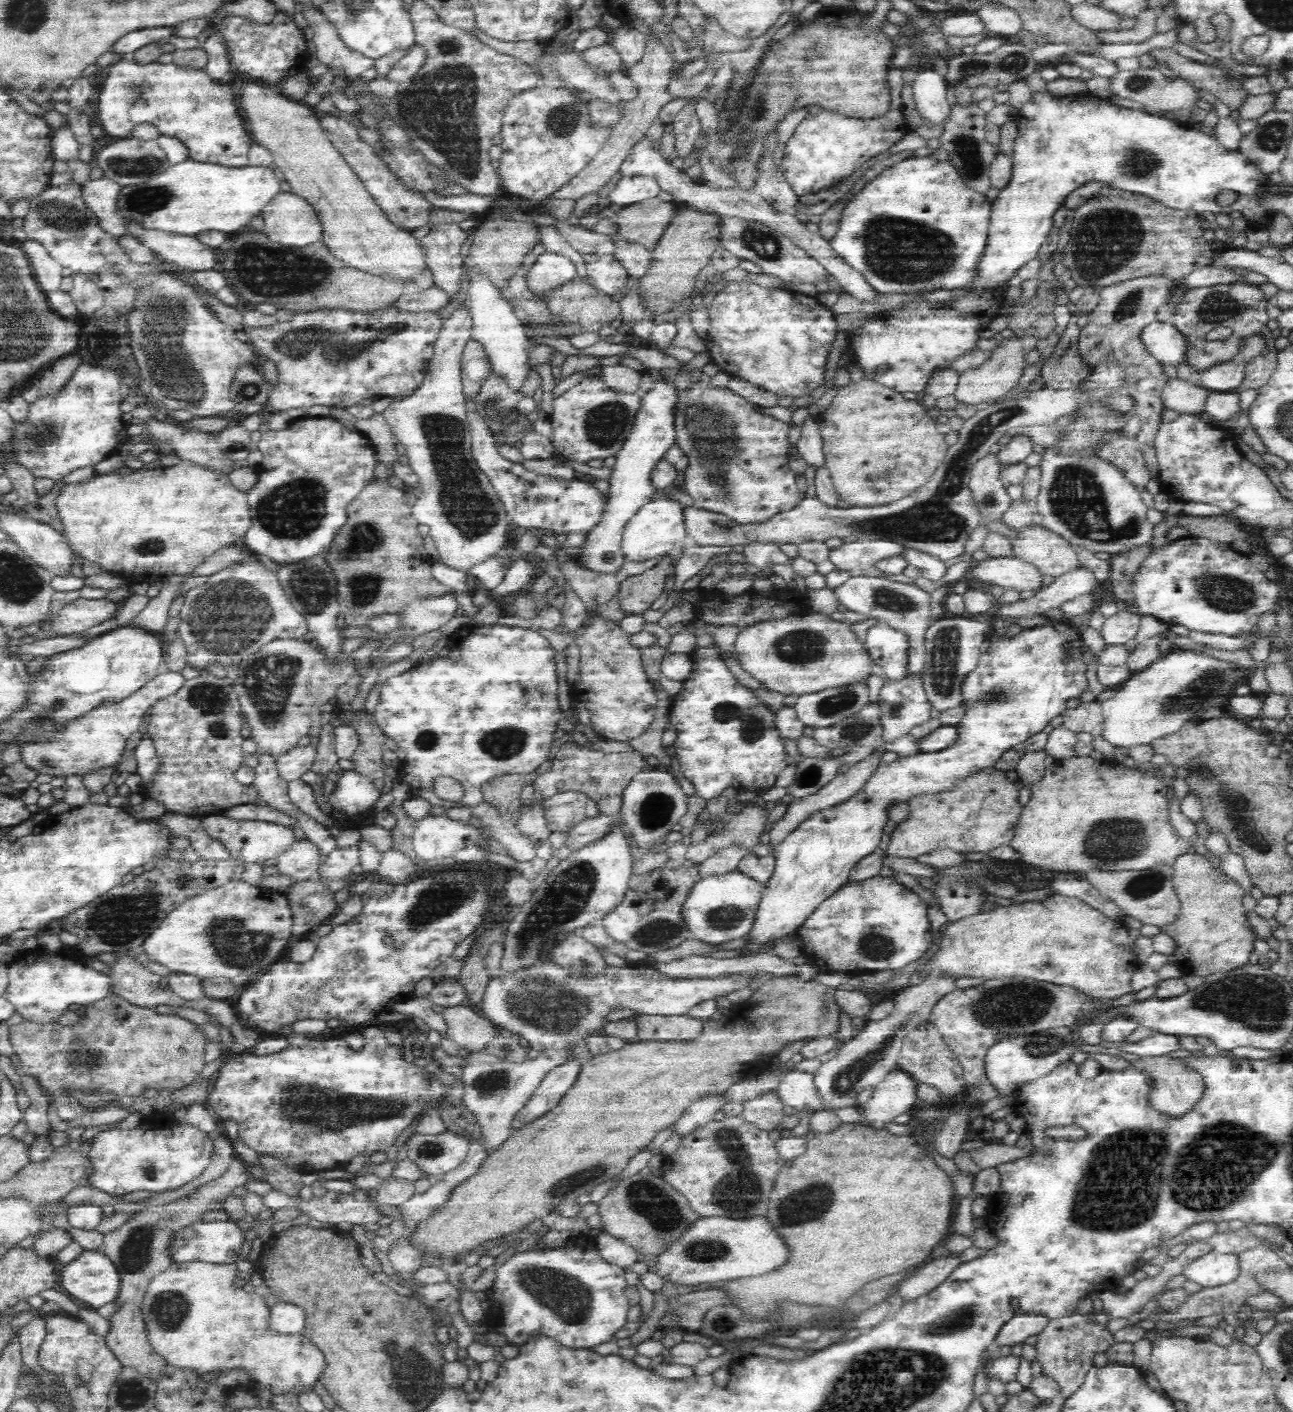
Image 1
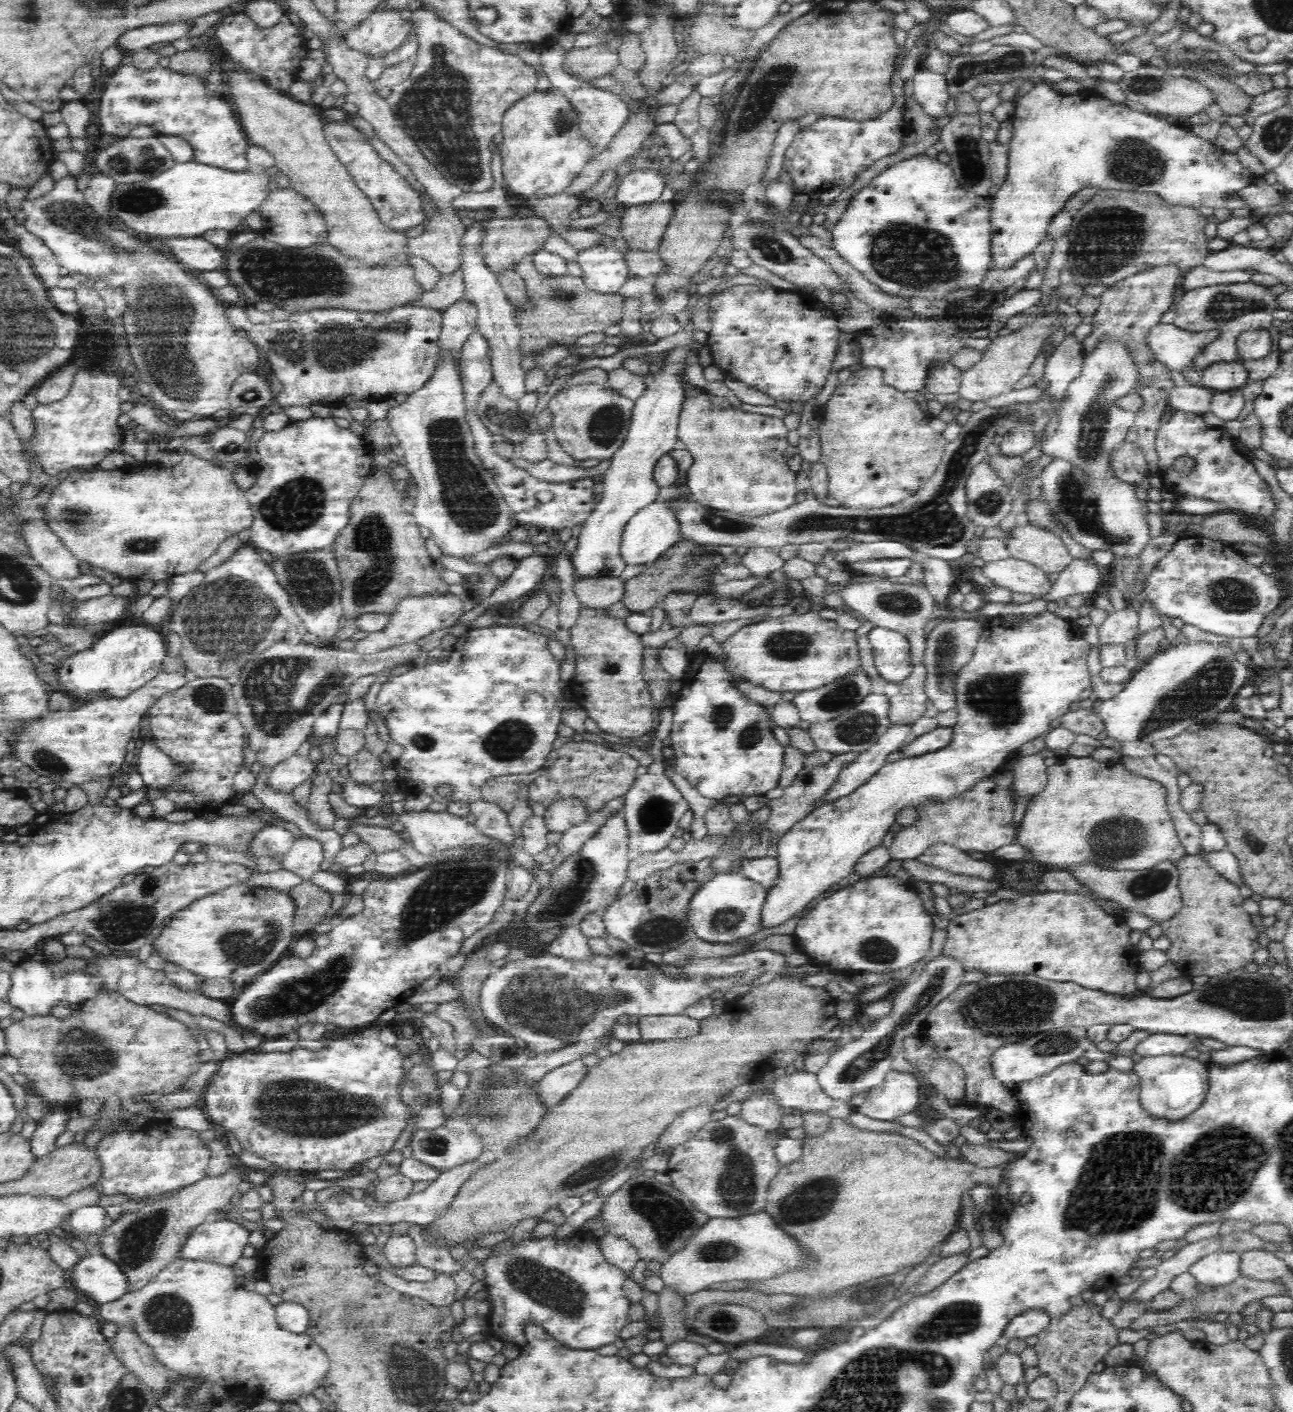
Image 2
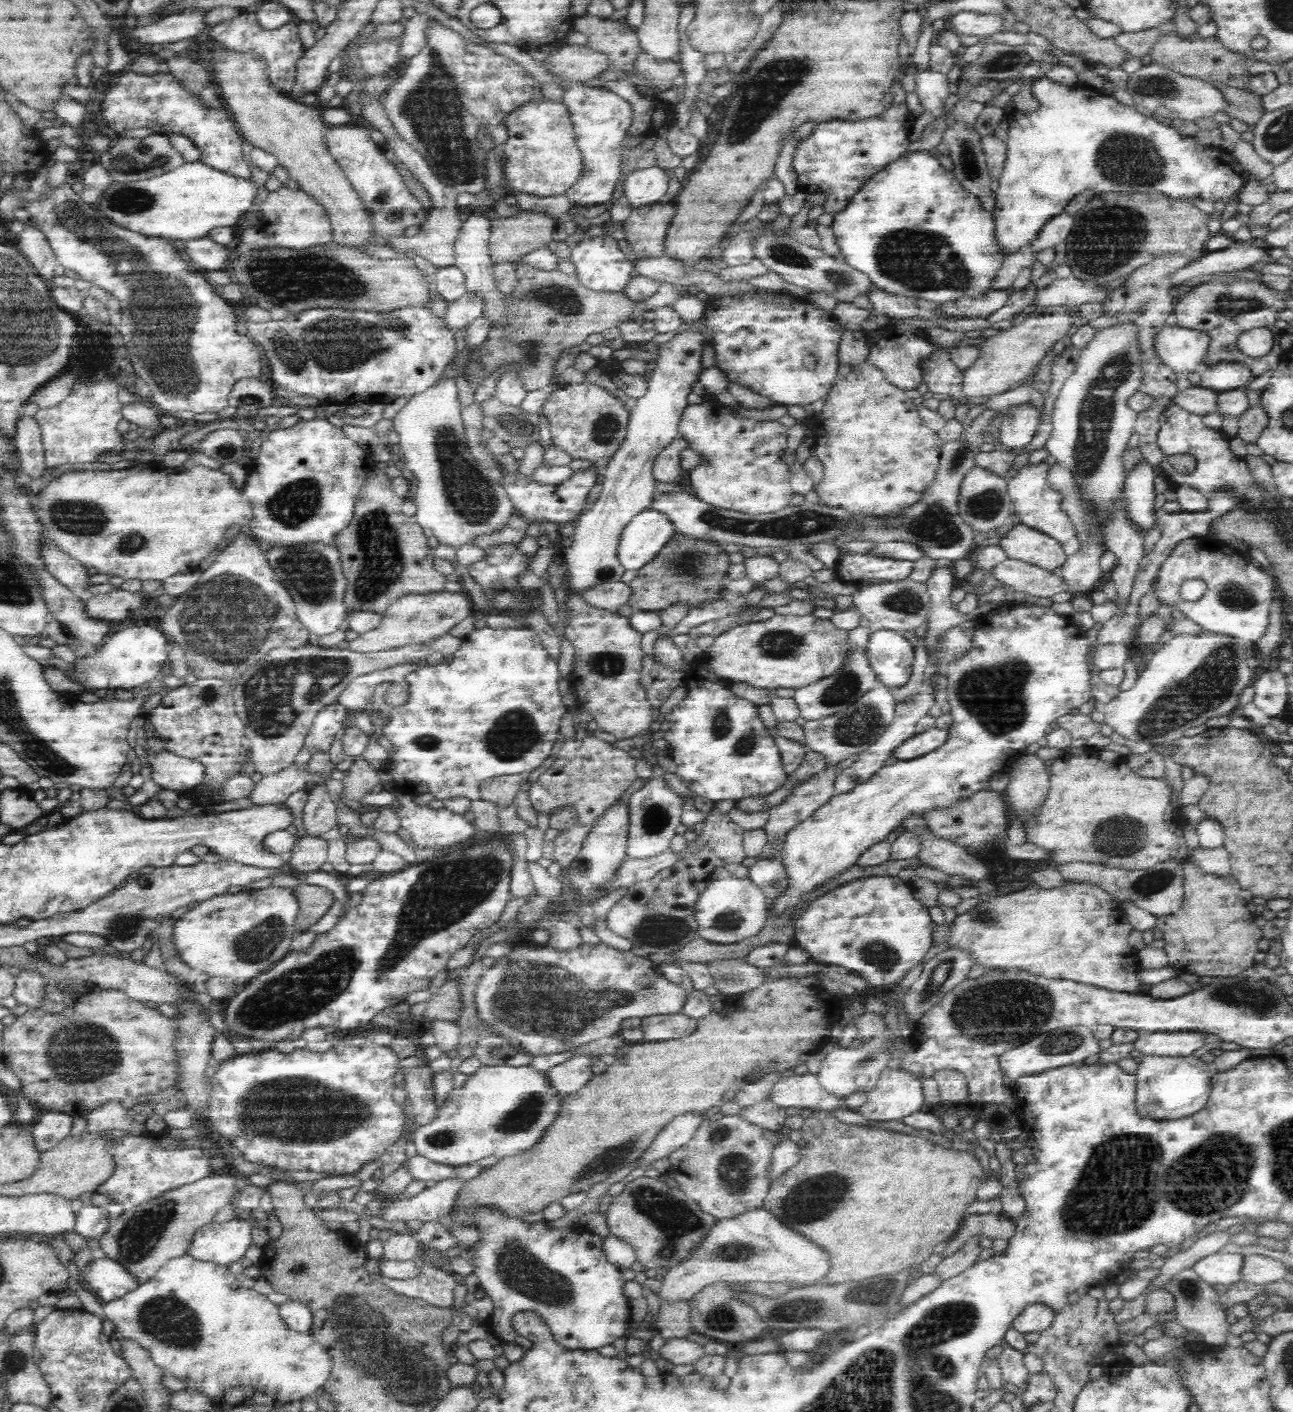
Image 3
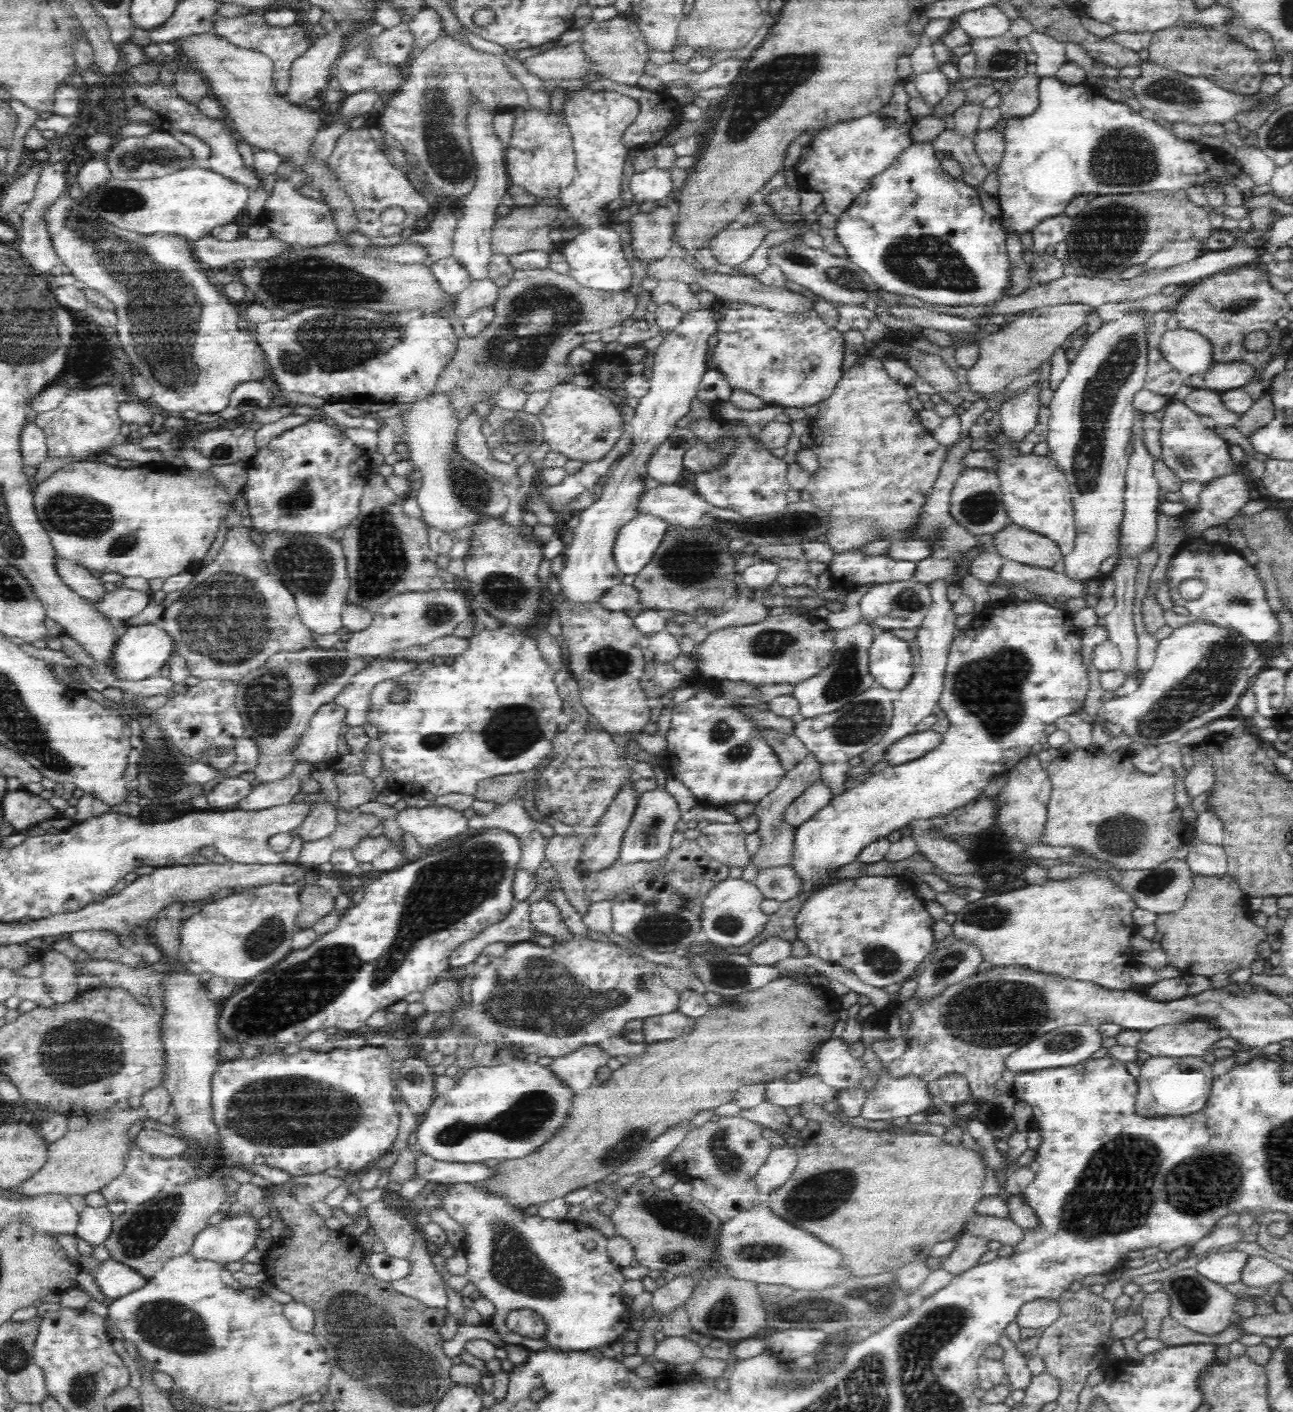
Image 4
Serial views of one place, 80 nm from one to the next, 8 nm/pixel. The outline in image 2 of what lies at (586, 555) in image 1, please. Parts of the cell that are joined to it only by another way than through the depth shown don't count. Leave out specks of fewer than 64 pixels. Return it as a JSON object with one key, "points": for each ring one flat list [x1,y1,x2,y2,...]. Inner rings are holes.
{"points":[[688,348,668,352,660,370,645,388,645,393,635,400,626,438,610,459,610,466,604,474,604,492,599,497,594,514,581,527,577,548,572,552,575,574,619,578,624,572,626,563,620,554,624,527,641,508,659,500,659,487,654,480,653,470,661,456,679,445,677,426,684,400,684,370,698,363,698,359,699,354]]}

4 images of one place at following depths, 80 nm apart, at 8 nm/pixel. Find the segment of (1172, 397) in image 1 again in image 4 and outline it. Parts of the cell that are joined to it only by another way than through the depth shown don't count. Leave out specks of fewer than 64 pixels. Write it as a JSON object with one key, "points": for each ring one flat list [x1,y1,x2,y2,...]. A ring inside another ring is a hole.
{"points":[[1193,389,1186,398,1184,406,1187,406,1192,412,1200,416,1211,416,1216,424,1220,426,1235,426,1240,414,1230,412,1221,401,1220,393,1210,389]]}

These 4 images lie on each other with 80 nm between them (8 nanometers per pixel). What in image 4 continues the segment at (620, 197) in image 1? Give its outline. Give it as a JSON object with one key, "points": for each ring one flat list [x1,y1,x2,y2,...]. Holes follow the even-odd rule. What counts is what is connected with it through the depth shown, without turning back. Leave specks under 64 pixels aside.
{"points":[[655,166,644,172,635,172,630,180,630,192,634,198,629,204,640,209,645,202,656,202,668,197,671,190,670,170]]}

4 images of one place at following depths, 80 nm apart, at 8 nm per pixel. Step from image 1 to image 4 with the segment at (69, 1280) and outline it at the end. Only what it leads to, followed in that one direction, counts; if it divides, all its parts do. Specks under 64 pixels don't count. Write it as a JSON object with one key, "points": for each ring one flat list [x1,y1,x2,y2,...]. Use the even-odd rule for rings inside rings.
{"points":[[112,1259,101,1262,94,1268,93,1276,108,1302,136,1292,148,1280,129,1266]]}

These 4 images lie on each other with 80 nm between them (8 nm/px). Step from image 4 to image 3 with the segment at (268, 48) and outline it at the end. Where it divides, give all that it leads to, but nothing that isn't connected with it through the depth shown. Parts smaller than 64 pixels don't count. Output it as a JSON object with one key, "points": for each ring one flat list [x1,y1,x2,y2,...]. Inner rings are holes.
{"points":[[242,10,242,13,234,18,224,20,214,28,210,28,209,35,230,52,257,56,257,59,265,64,267,79,272,88,284,95,290,95,296,80,296,62,304,56,306,49,300,40,298,27,293,19,278,28,264,30,252,13,245,13]]}

